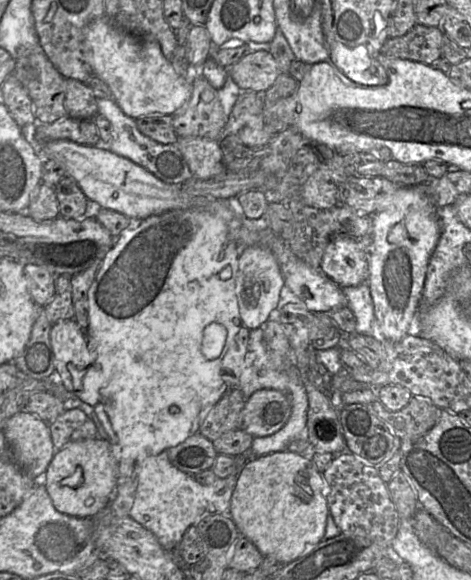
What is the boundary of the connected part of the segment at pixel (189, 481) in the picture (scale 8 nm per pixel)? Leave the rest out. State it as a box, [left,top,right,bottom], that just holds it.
[129,451,242,551]

